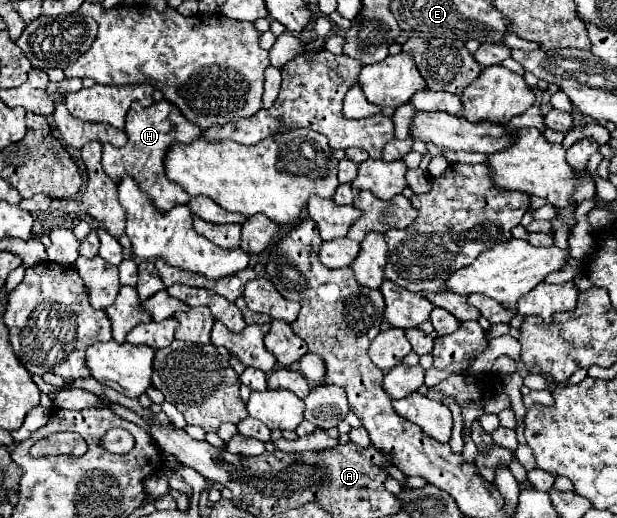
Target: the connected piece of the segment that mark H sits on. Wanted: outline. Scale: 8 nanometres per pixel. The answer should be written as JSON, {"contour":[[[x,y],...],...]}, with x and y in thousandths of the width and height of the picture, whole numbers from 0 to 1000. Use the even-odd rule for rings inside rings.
{"contour":[[[264,191],[248,199],[245,207],[229,207],[225,195],[219,195],[206,218],[203,257],[209,261],[209,272],[203,284],[180,284],[177,276],[167,280],[167,326],[173,338],[190,353],[199,334],[212,338],[232,369],[245,380],[251,400],[258,407],[274,407],[287,392],[306,392],[303,369],[297,369],[287,353],[277,353],[267,342],[267,299],[280,276],[310,276],[326,261],[326,249],[310,237],[277,195]]]}

